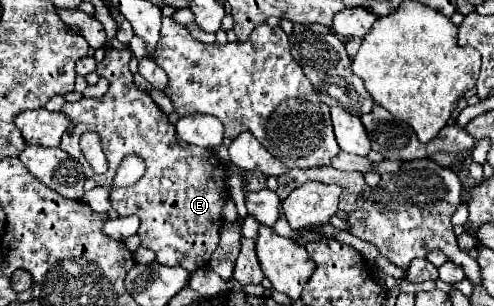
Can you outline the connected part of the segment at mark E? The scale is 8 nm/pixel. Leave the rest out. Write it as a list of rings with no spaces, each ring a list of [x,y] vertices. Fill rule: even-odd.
[[[110,49],[110,53],[106,53],[104,61],[100,61],[96,65],[96,73],[100,73],[102,77],[108,79],[110,87],[104,93],[104,97],[100,99],[80,99],[80,103],[64,103],[62,113],[70,119],[70,125],[66,129],[66,133],[62,135],[62,143],[60,149],[66,151],[68,155],[72,155],[74,159],[78,159],[84,165],[84,173],[90,179],[90,165],[84,159],[82,147],[80,147],[80,137],[86,131],[96,131],[100,135],[100,143],[102,143],[102,151],[108,159],[108,171],[104,175],[92,175],[92,179],[100,185],[100,187],[108,187],[110,189],[111,204],[118,215],[136,215],[140,219],[140,241],[142,247],[148,247],[156,253],[156,261],[160,265],[168,265],[168,267],[182,267],[190,273],[194,273],[200,267],[206,267],[210,261],[210,255],[214,253],[214,249],[218,247],[218,233],[220,233],[220,211],[226,199],[226,167],[216,159],[214,151],[206,151],[202,147],[194,147],[190,145],[188,149],[178,147],[178,143],[174,141],[174,127],[168,123],[168,117],[154,105],[154,101],[150,99],[148,93],[140,91],[134,83],[130,83],[130,71],[128,71],[128,63],[132,59],[132,51],[130,49]],[[136,153],[138,157],[142,157],[146,161],[146,175],[142,175],[134,185],[130,187],[120,187],[114,190],[114,175],[118,165],[122,163],[122,159],[126,155]]]

